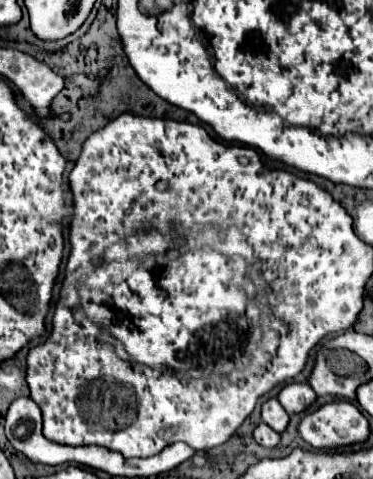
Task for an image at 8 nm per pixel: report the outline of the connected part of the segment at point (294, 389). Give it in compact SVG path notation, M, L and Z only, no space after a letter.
M289 384L279 392L279 402L289 414L299 414L315 402L315 392L309 384Z

